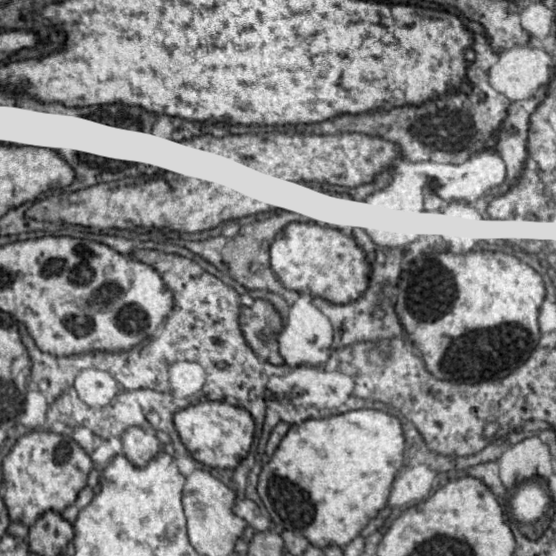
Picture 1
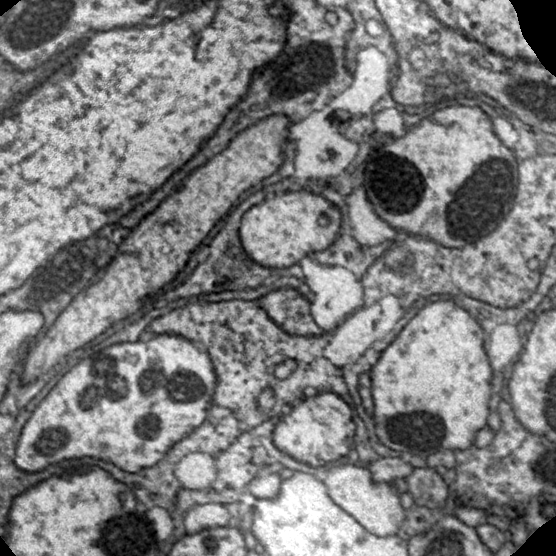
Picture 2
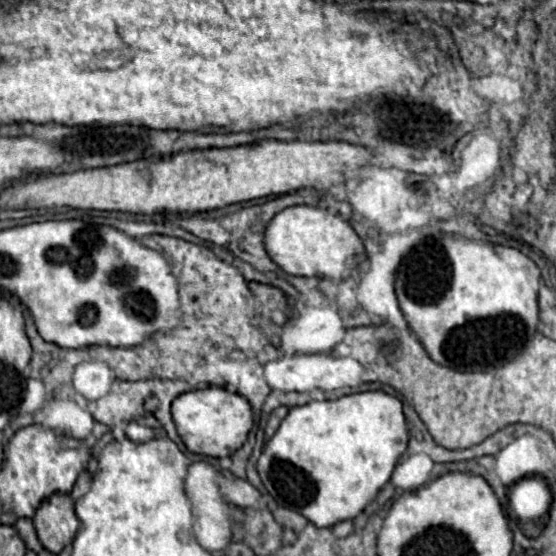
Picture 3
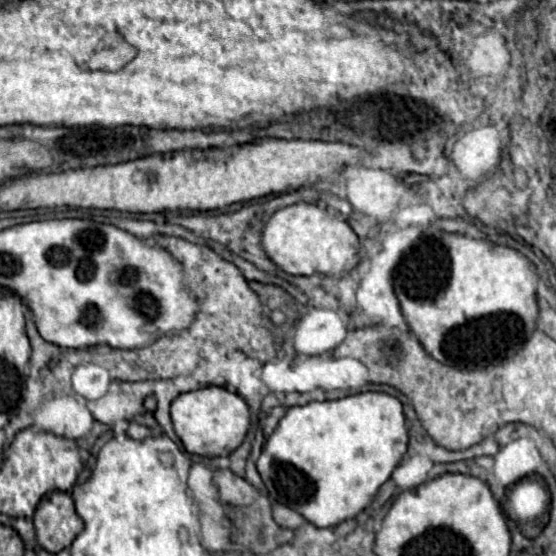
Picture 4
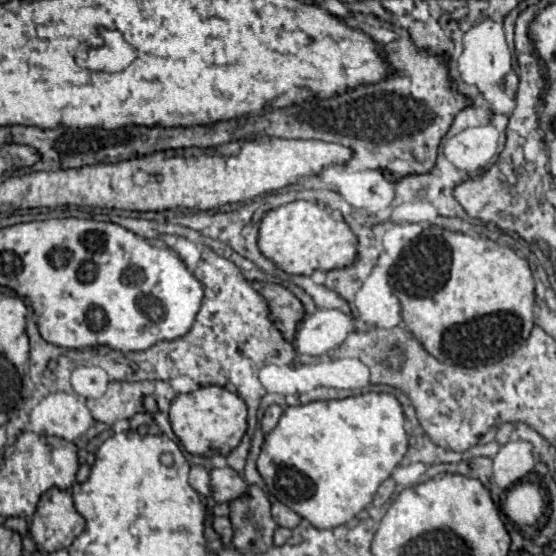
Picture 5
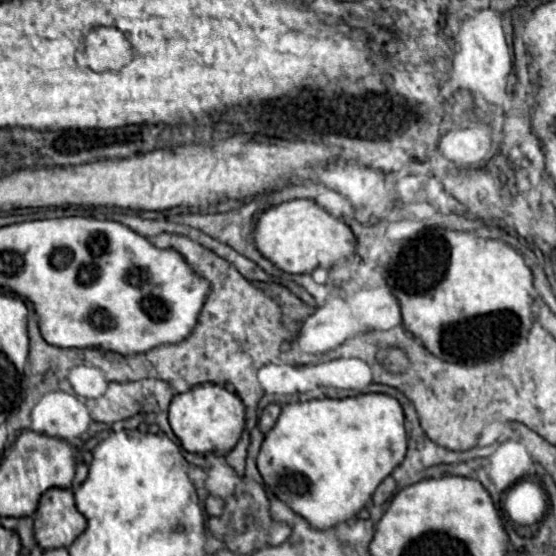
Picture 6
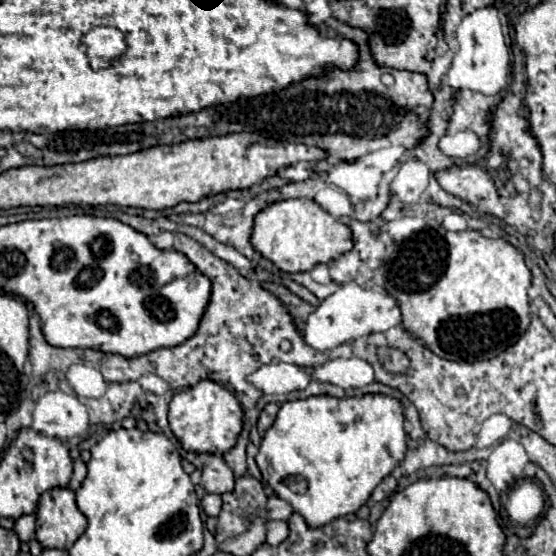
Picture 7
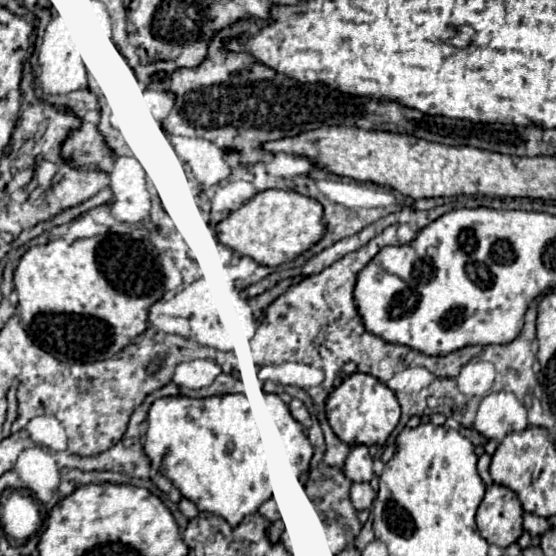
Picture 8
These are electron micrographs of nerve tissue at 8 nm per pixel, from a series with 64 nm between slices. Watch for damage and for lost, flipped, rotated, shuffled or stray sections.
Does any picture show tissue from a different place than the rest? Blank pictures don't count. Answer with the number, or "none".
none

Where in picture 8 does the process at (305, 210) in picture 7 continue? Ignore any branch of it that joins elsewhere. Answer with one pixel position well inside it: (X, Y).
(275, 225)

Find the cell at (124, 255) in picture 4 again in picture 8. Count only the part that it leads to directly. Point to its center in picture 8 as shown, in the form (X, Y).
(467, 278)

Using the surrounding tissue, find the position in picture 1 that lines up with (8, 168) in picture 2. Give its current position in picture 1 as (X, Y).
(135, 14)

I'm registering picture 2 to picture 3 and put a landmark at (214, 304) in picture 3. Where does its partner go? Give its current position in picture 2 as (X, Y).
(244, 338)

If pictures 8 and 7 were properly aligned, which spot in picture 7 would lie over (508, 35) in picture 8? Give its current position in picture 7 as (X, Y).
(57, 40)

